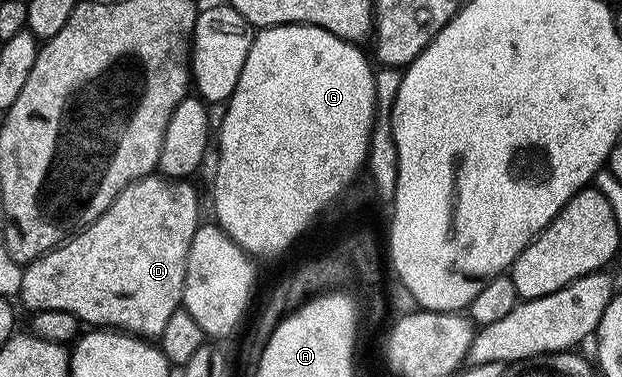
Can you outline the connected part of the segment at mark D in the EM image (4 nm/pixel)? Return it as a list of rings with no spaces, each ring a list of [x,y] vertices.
[[[154,173],[127,185],[95,222],[88,223],[60,247],[24,264],[19,302],[29,311],[62,311],[65,315],[74,315],[93,329],[124,331],[149,341],[156,340],[167,326],[171,313],[182,306],[191,237],[195,237],[202,222],[201,203],[191,184]]]

